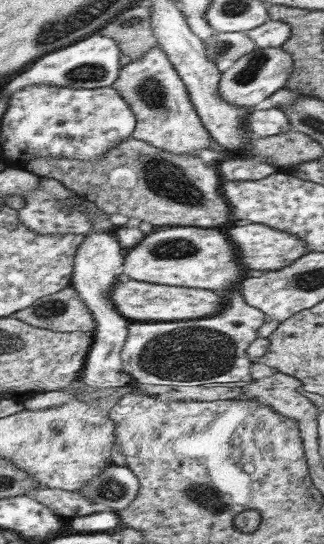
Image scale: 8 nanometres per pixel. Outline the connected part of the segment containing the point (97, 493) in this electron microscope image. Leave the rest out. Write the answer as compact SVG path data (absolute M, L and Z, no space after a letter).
M109 466L107 470L101 470L85 481L78 494L116 512L131 504L138 492L139 479L130 468Z

